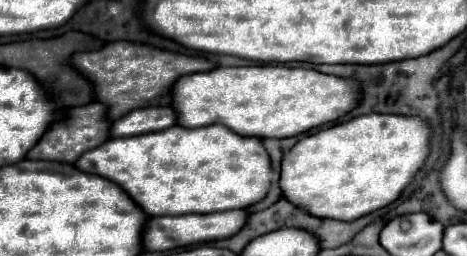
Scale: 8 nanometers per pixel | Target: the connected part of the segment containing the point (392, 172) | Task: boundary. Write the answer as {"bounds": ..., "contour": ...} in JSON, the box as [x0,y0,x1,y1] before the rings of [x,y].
{"bounds":[280,114,432,222],"contour":[[[396,114],[356,116],[348,122],[322,128],[302,138],[282,160],[280,186],[288,200],[302,208],[308,208],[310,214],[348,222],[392,204],[414,180],[414,176],[424,168],[424,162],[430,156],[430,140],[432,128],[420,116],[396,116]]]}

